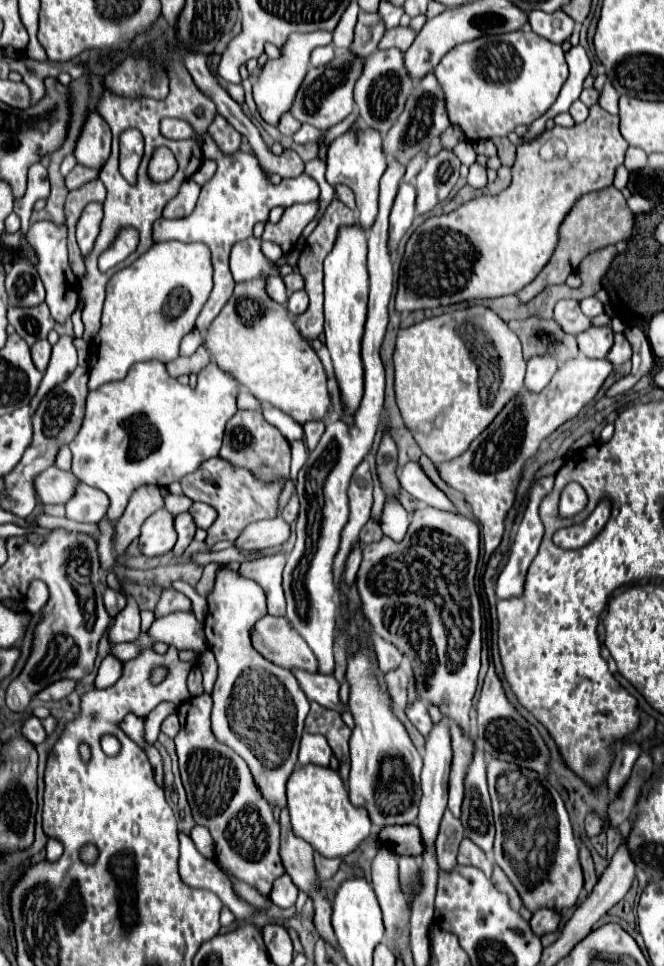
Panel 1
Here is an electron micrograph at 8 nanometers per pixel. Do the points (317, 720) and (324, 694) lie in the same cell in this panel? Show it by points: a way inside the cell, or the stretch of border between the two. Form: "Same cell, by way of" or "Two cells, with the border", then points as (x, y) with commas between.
Two cells, with the border (310, 703), (319, 703), (320, 705), (322, 705), (322, 707), (333, 709), (334, 711), (340, 712), (341, 714)

